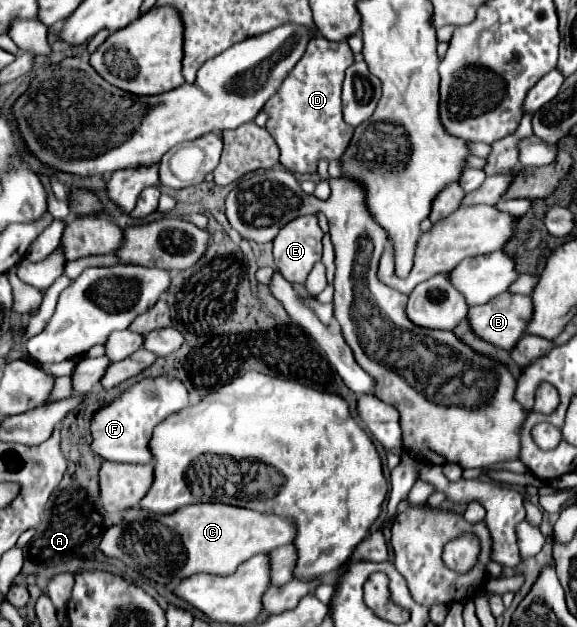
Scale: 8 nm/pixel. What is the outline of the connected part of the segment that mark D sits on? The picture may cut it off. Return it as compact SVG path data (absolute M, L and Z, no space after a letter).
M315 37L309 41L305 55L299 59L299 63L289 71L287 79L283 81L283 85L279 87L279 91L265 103L263 111L267 113L267 133L275 139L279 151L281 151L281 165L291 171L291 173L315 173L317 171L317 163L321 159L339 159L351 137L353 137L353 127L349 127L343 121L341 115L341 83L343 83L343 75L345 69L353 63L353 53L349 49L349 45L345 41L329 41L325 37Z

